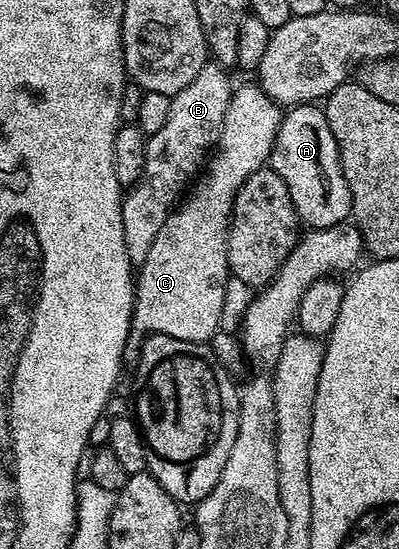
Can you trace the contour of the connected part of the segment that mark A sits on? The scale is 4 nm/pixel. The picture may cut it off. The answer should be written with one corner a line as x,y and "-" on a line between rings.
296,104
283,115
268,164
284,178
284,186
288,186
288,194
292,194
292,206
296,206
303,225
310,224
306,226
311,229
331,228
351,219
348,182
338,157
336,138
321,107

